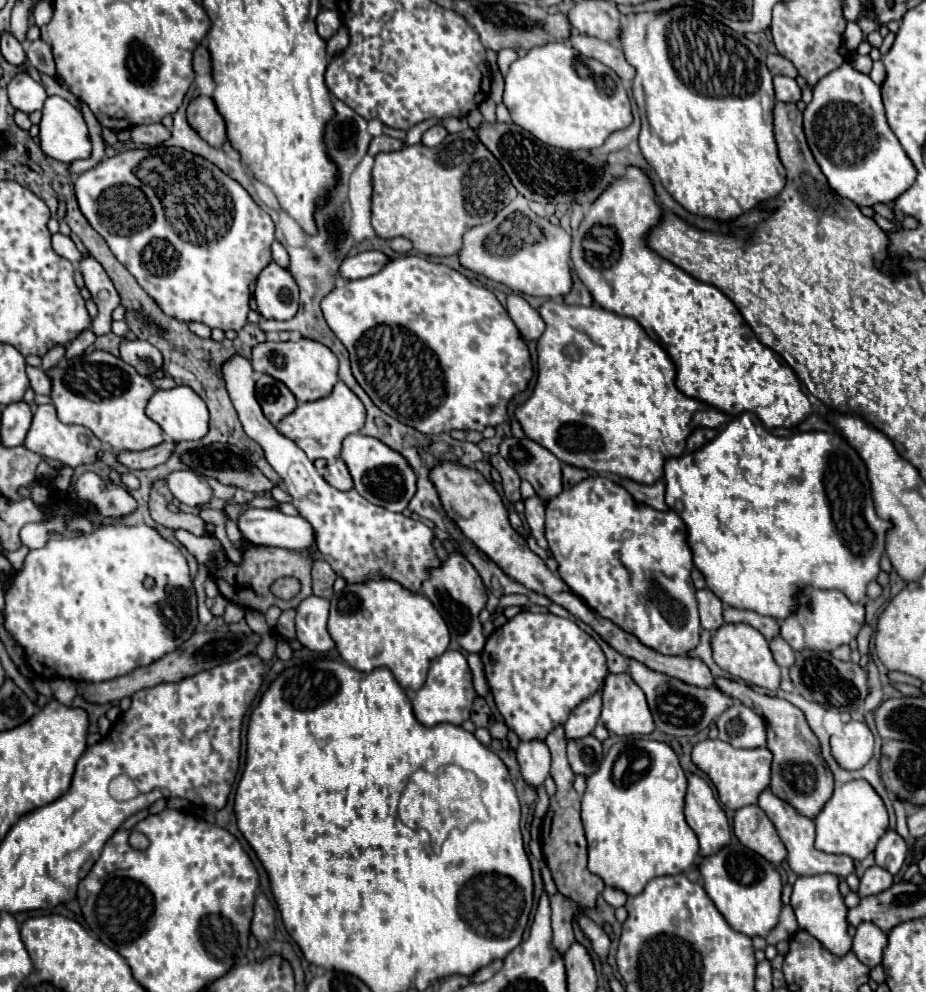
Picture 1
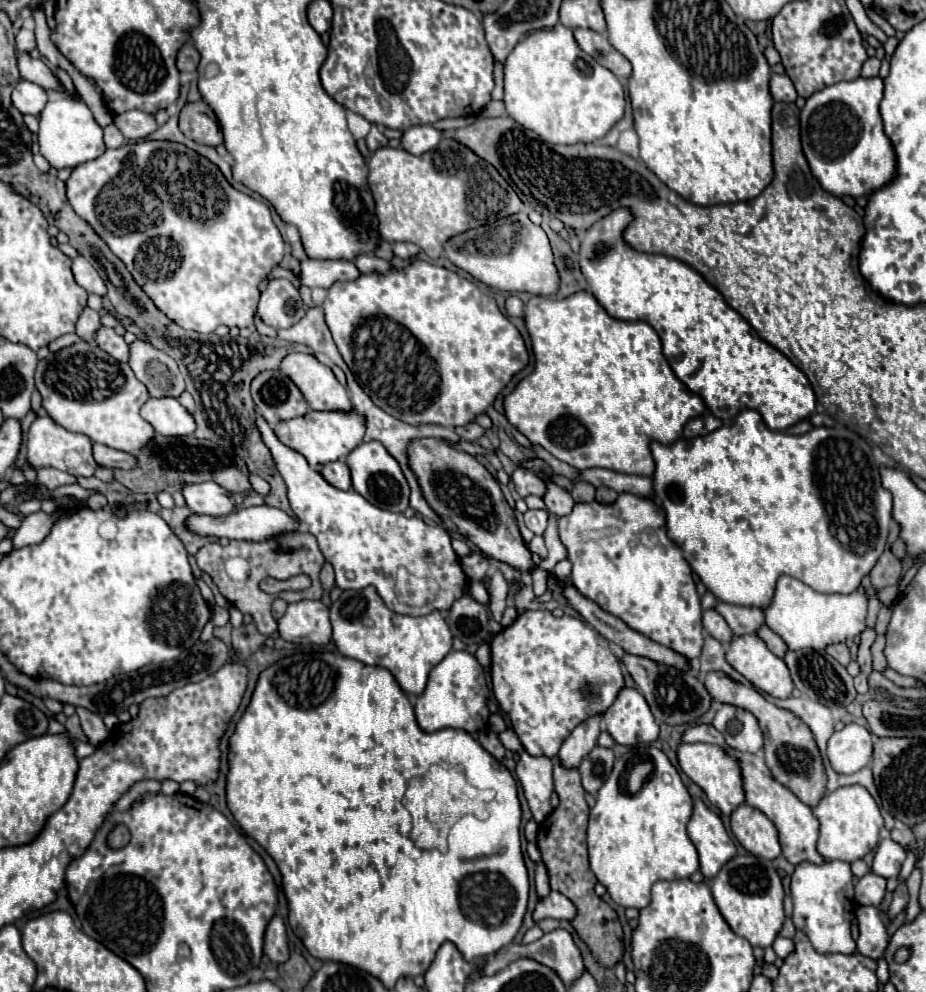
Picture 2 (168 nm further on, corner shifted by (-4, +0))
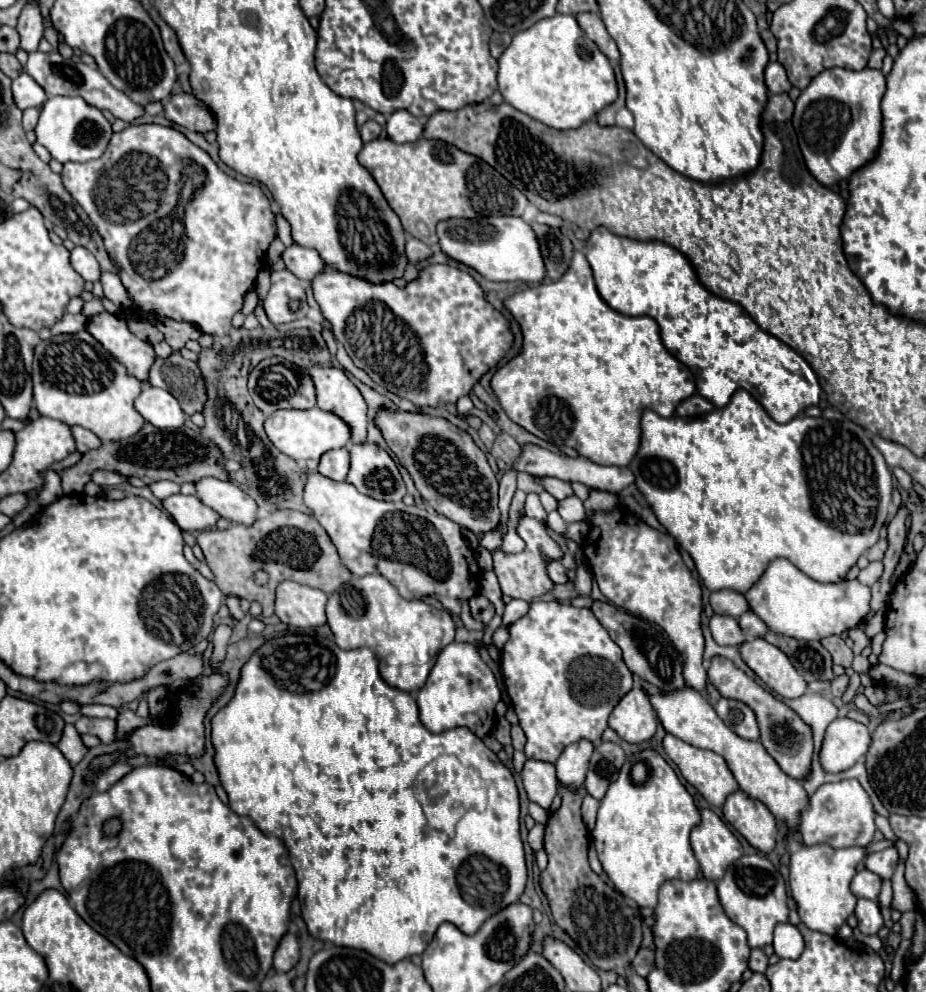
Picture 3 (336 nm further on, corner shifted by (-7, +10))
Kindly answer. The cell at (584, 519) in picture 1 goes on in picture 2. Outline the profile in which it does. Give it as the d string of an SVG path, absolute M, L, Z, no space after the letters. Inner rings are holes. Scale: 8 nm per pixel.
M620 494L614 504L576 504L572 514L558 520L560 538L568 548L568 560L572 562L572 580L580 594L594 600L602 610L622 618L632 630L648 636L650 640L668 646L670 650L682 654L688 660L700 658L702 652L702 607L696 584L692 580L692 570L680 550L666 536L664 512L650 500L634 494ZM652 528L658 536L656 546L648 548L642 544L640 534Z

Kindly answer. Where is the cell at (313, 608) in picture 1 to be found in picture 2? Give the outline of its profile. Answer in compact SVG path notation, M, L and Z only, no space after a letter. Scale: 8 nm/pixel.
M300 600L300 602L288 604L286 614L278 620L278 632L280 632L280 638L284 638L288 642L296 642L298 638L308 638L314 644L328 644L332 638L328 606L320 600Z

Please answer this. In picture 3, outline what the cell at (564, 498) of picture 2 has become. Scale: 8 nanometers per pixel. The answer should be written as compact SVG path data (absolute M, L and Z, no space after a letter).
M567 496L563 500L559 500L559 508L557 512L561 514L561 518L569 524L569 522L579 522L585 518L585 508L583 502L577 496Z

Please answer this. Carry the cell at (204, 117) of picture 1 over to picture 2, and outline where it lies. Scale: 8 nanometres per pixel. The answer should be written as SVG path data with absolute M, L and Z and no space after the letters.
M202 100L188 102L182 108L178 128L186 138L192 138L194 142L200 142L206 146L218 146L224 142L224 136L214 112Z

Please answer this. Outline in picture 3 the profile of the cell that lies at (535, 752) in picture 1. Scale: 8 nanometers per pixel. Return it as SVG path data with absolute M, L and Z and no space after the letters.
M529 758L523 766L521 778L529 800L537 802L543 808L549 808L557 794L557 784L559 784L555 766L551 762Z

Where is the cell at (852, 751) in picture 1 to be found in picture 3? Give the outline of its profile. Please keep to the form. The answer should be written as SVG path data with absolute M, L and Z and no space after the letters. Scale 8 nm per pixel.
M837 718L829 724L821 748L821 766L825 772L843 772L851 768L869 750L869 728L851 718Z

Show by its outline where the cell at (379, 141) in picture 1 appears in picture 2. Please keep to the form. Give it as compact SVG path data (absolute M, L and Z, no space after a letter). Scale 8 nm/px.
M372 126L372 128L370 128L370 132L368 132L368 136L366 136L366 144L368 144L368 150L370 150L370 152L374 152L376 148L386 146L386 144L388 144L388 140L386 140L386 136L378 130L378 126Z

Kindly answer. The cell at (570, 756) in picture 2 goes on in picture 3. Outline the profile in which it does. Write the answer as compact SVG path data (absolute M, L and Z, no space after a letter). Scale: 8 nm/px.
M579 740L569 744L555 762L559 782L567 784L569 788L577 788L579 784L583 784L591 752L593 744L589 740Z

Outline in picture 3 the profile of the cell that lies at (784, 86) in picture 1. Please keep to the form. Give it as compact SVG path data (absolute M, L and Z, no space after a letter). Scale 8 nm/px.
M779 62L767 64L767 68L765 68L765 84L767 84L769 94L781 94L781 92L791 90L791 82L787 78L787 72Z

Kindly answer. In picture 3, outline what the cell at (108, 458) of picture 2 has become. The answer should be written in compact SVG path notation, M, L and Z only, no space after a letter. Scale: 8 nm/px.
M73 426L73 436L75 436L75 442L77 442L77 448L81 454L93 450L93 448L99 448L103 442L87 428L81 428L81 426Z

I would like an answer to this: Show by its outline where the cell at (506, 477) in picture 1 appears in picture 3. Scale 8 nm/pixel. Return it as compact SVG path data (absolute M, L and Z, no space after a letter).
M535 476L535 480L537 480L551 496L555 496L557 500L563 500L563 498L567 498L567 496L573 494L569 482L555 480L555 478L551 478L551 476Z

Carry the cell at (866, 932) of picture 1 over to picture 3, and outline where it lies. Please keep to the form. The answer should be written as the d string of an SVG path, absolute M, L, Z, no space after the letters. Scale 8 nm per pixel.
M859 900L855 908L855 916L859 920L861 934L877 934L883 926L883 916L879 910L879 904L875 900Z

